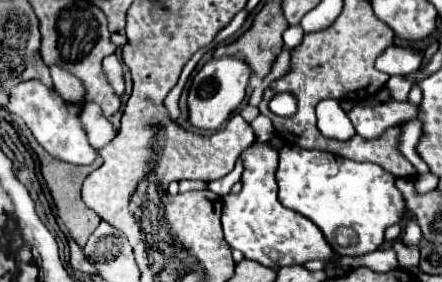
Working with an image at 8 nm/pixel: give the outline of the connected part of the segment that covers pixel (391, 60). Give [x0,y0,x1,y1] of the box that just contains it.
[376,45,422,75]

